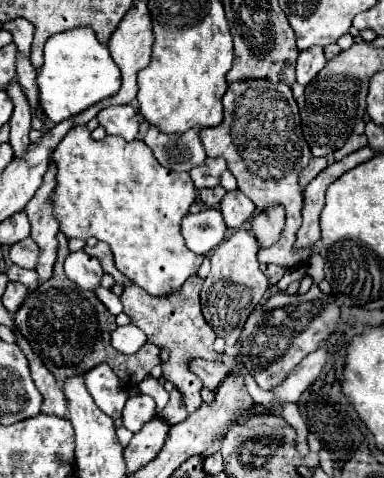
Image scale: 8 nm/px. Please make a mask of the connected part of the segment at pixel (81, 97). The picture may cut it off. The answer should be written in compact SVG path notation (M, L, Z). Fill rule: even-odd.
M80 26L62 34L54 34L46 42L44 66L38 70L36 80L40 88L40 106L46 118L58 124L118 94L122 76L120 76L120 68L110 56L108 46L98 42L90 26Z

